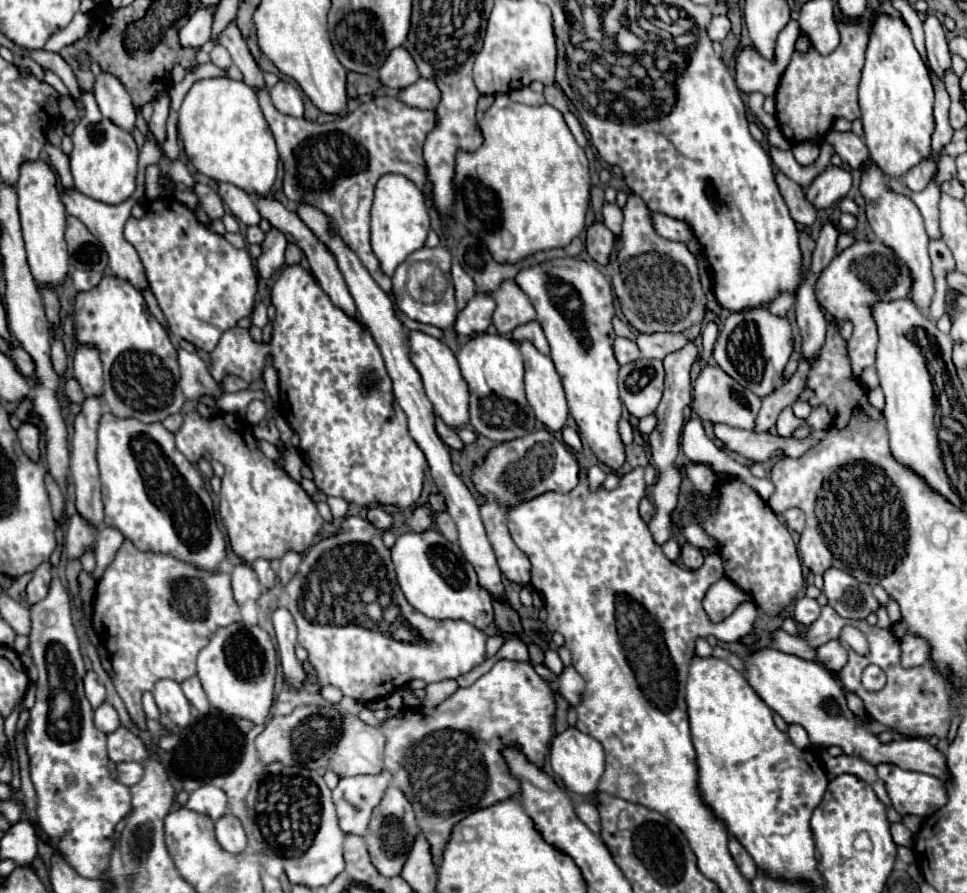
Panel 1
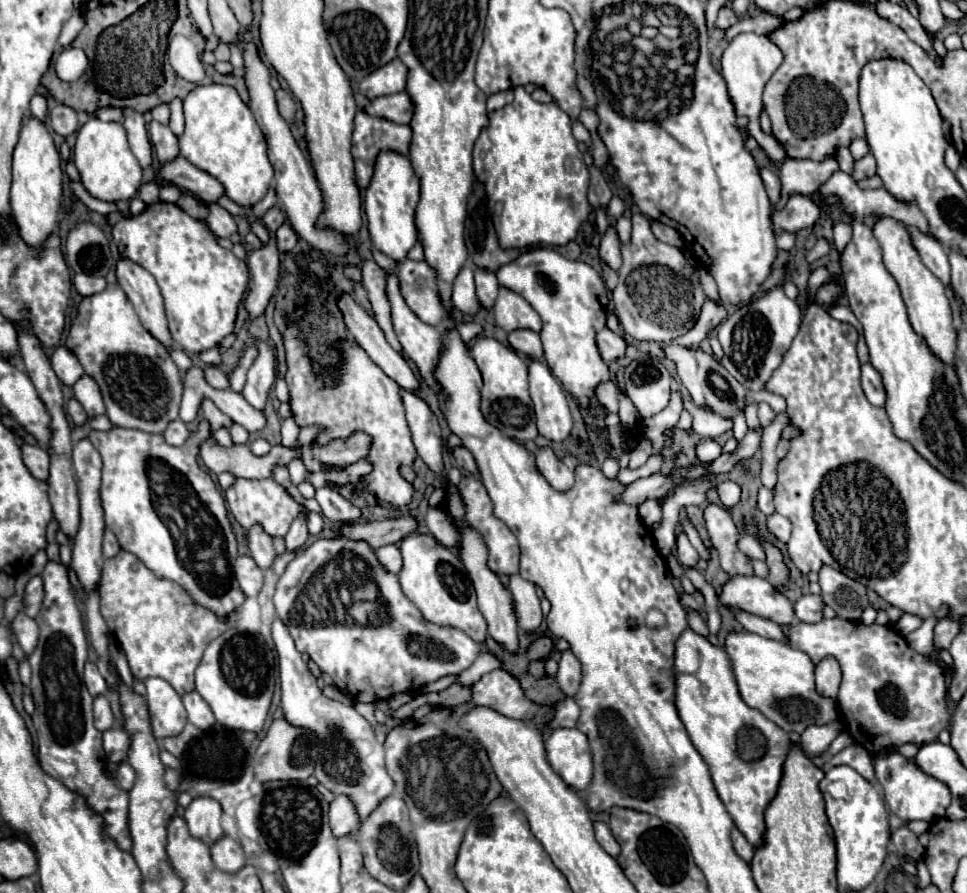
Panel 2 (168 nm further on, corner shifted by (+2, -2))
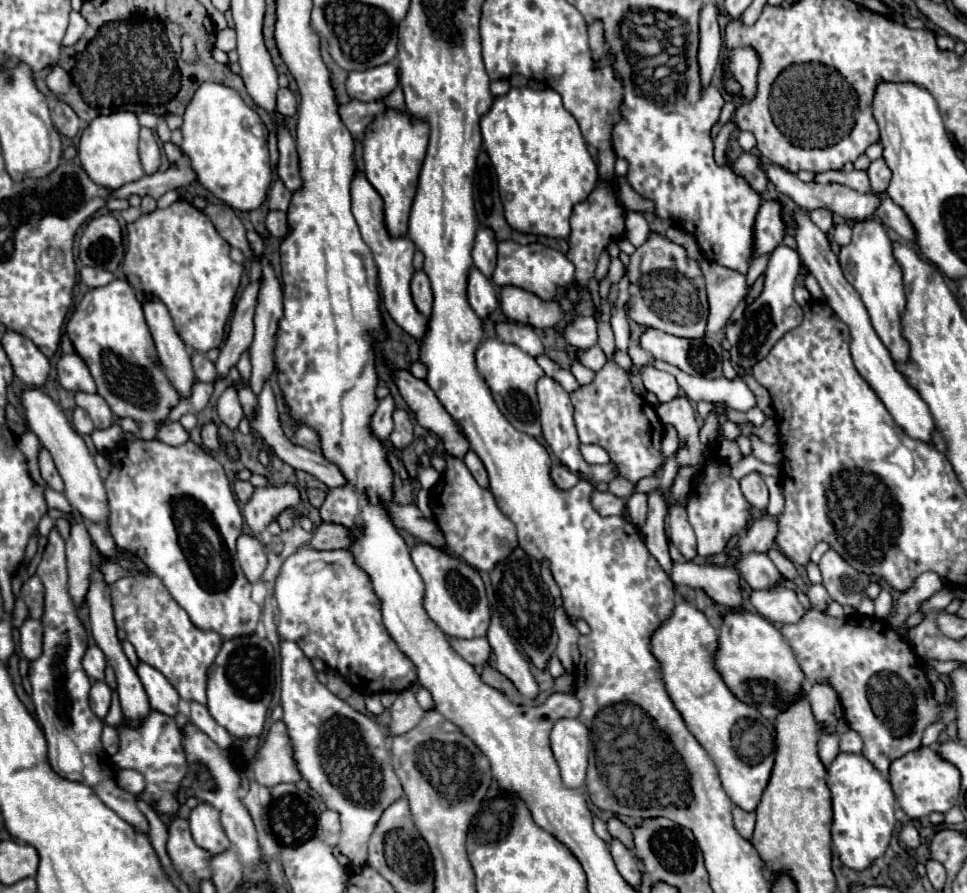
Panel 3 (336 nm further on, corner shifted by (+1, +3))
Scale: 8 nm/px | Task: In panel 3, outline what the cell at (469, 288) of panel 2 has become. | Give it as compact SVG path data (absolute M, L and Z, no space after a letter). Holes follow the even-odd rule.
M472 267L468 279L468 301L480 319L486 319L498 307L498 295L494 285L476 267Z

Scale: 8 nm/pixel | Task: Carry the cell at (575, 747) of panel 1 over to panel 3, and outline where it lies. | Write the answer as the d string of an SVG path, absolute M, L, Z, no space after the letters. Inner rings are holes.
M560 719L552 729L552 751L562 781L570 789L584 787L588 767L588 729L578 719Z

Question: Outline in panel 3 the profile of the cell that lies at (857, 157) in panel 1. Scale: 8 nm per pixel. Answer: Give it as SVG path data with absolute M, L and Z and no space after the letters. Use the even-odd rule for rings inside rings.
M884 159L872 161L868 175L870 175L870 183L872 183L874 191L886 191L888 183L892 179L892 171L888 171L888 165L884 163Z

